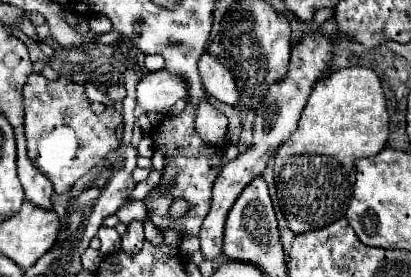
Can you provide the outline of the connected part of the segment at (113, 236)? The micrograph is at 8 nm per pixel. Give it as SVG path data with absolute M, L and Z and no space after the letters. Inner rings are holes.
M102 226L97 233L97 237L100 239L100 251L103 255L111 254L111 252L121 249L121 236L115 228Z

